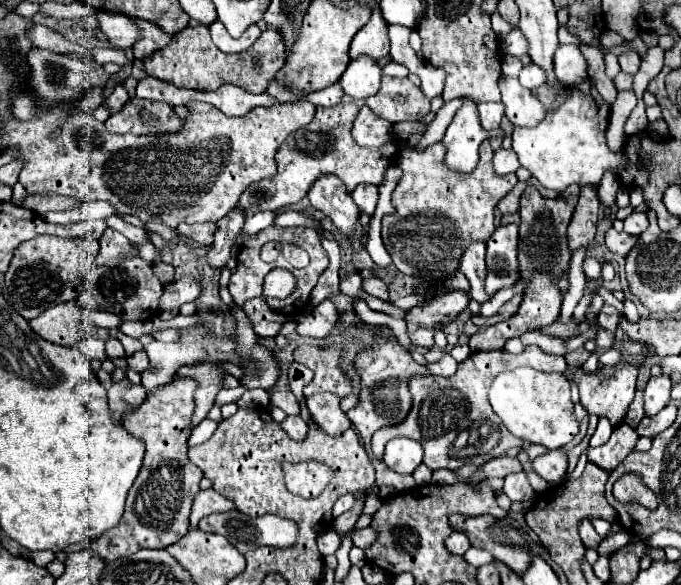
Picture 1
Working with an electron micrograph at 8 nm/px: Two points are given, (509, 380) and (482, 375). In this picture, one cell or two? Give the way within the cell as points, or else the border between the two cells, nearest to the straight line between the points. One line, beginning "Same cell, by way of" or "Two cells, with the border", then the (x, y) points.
Two cells, with the border (501, 419), (494, 413), (488, 399), (491, 382), (500, 373), (521, 366), (528, 366), (536, 371), (548, 373)

